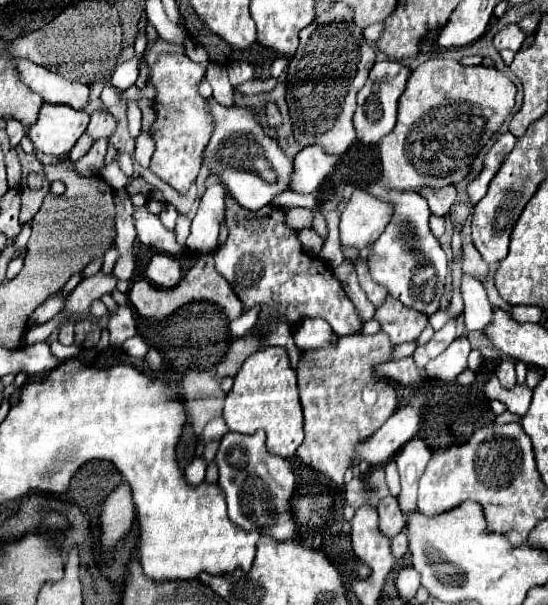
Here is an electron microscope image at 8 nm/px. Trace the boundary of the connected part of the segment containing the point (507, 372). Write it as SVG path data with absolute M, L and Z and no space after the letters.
M511 358L501 360L501 364L497 366L497 378L501 382L503 388L513 388L515 386L515 364Z

